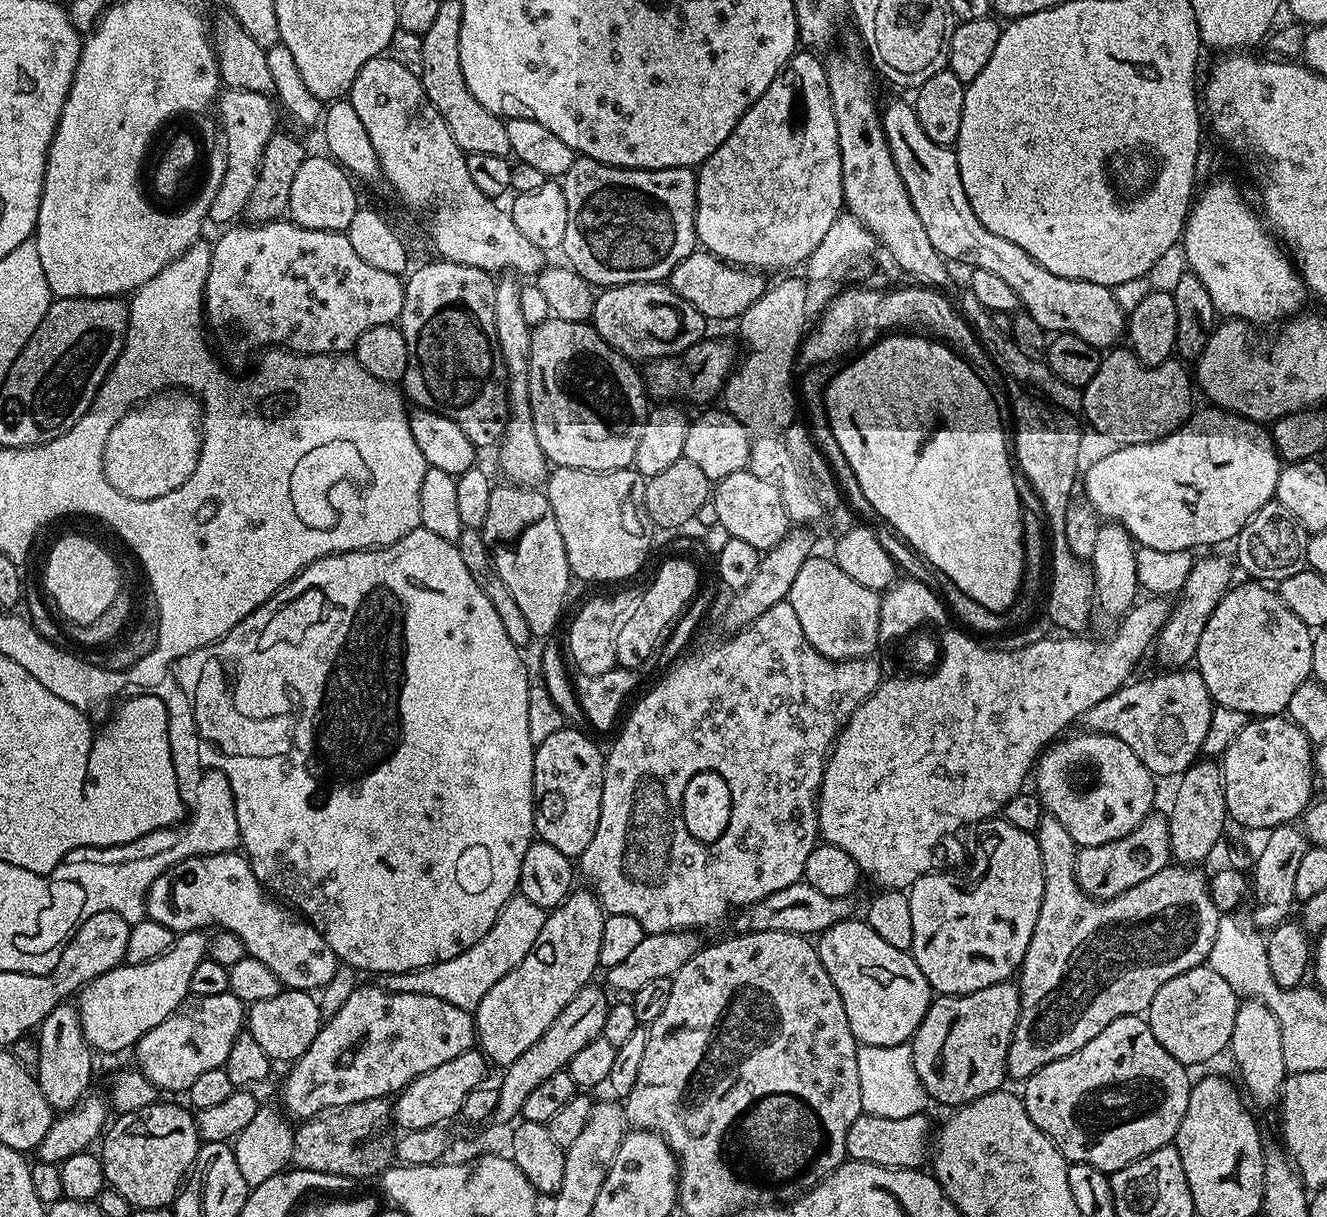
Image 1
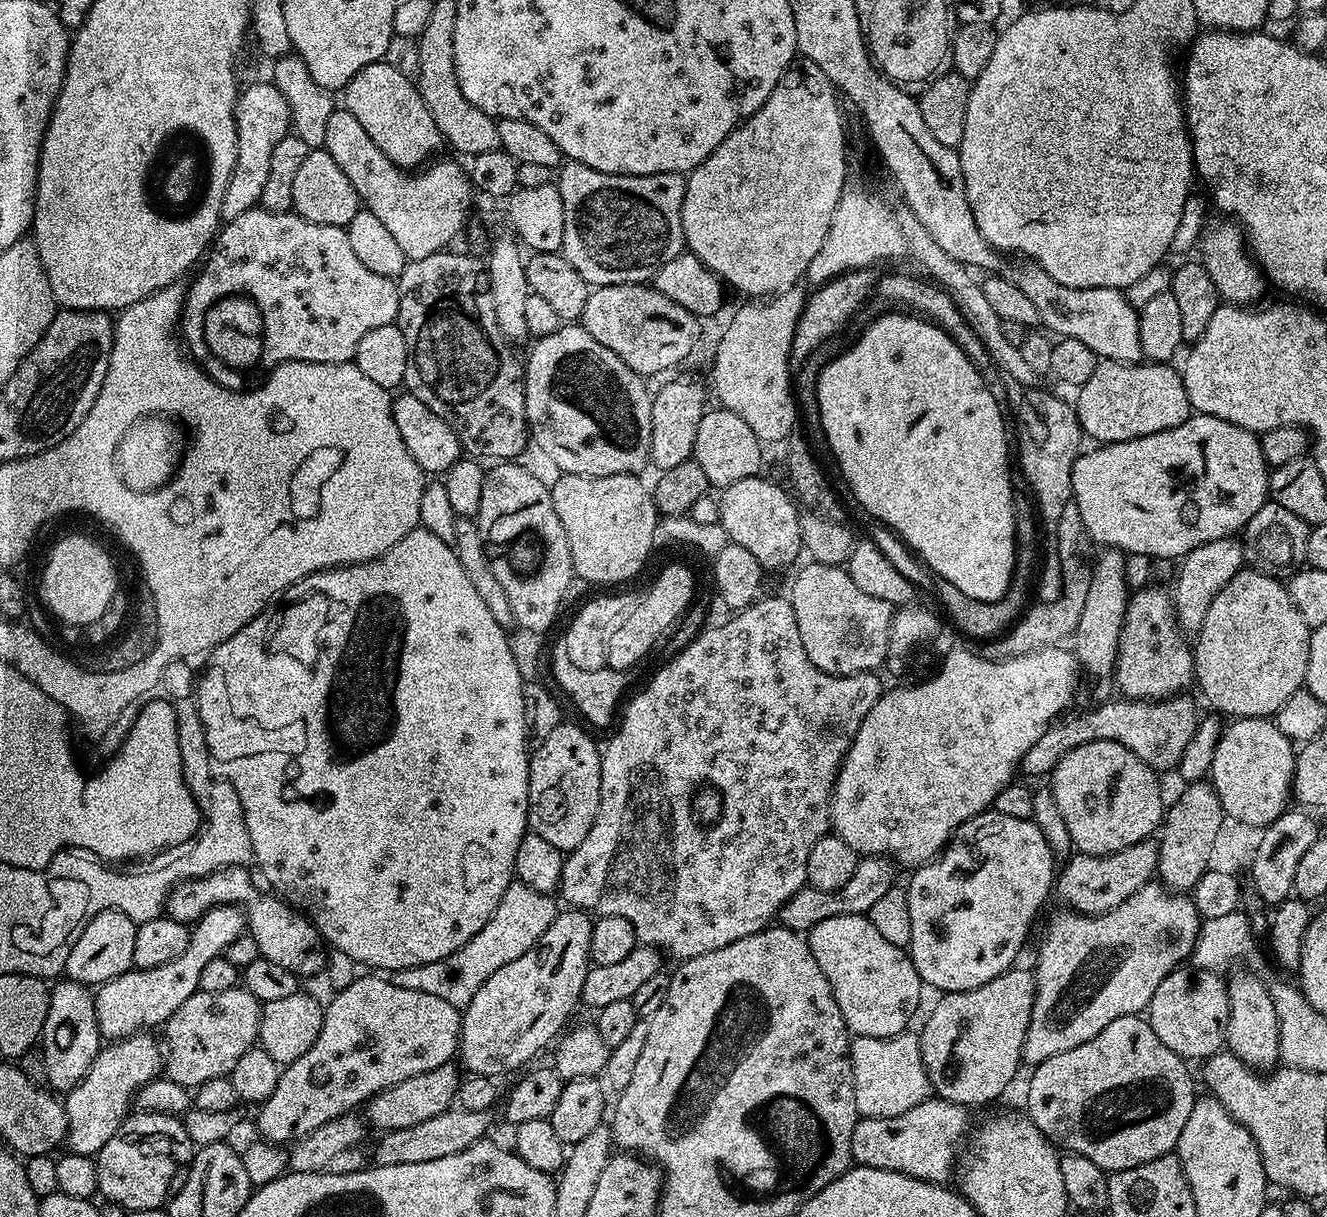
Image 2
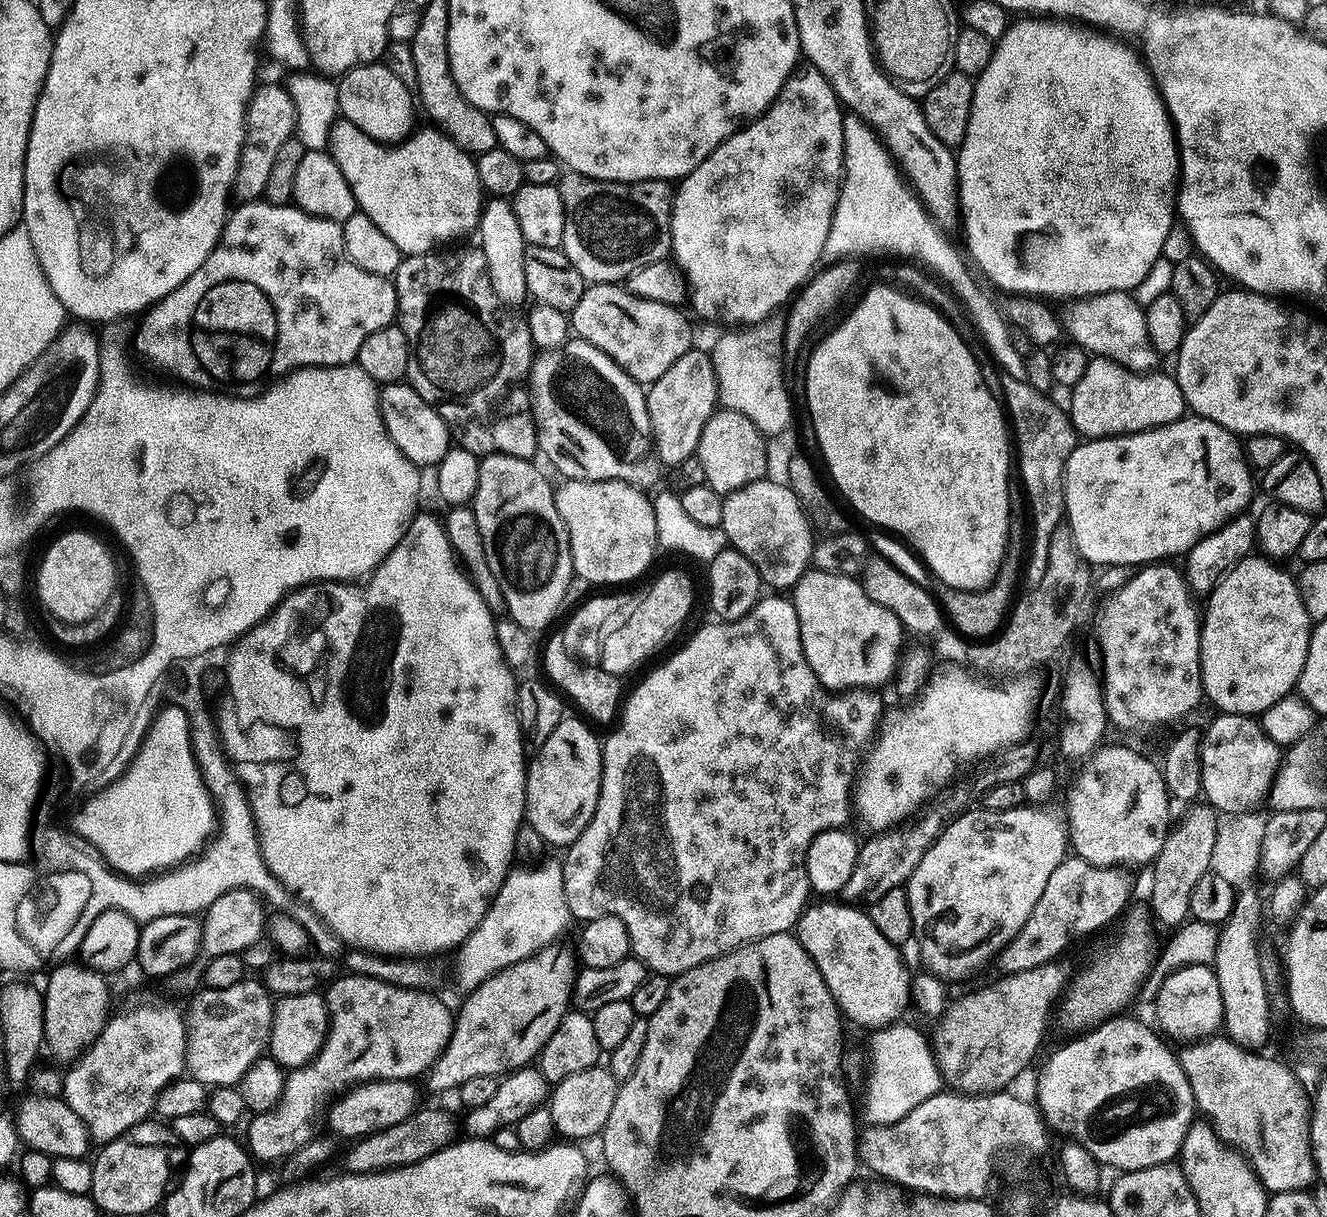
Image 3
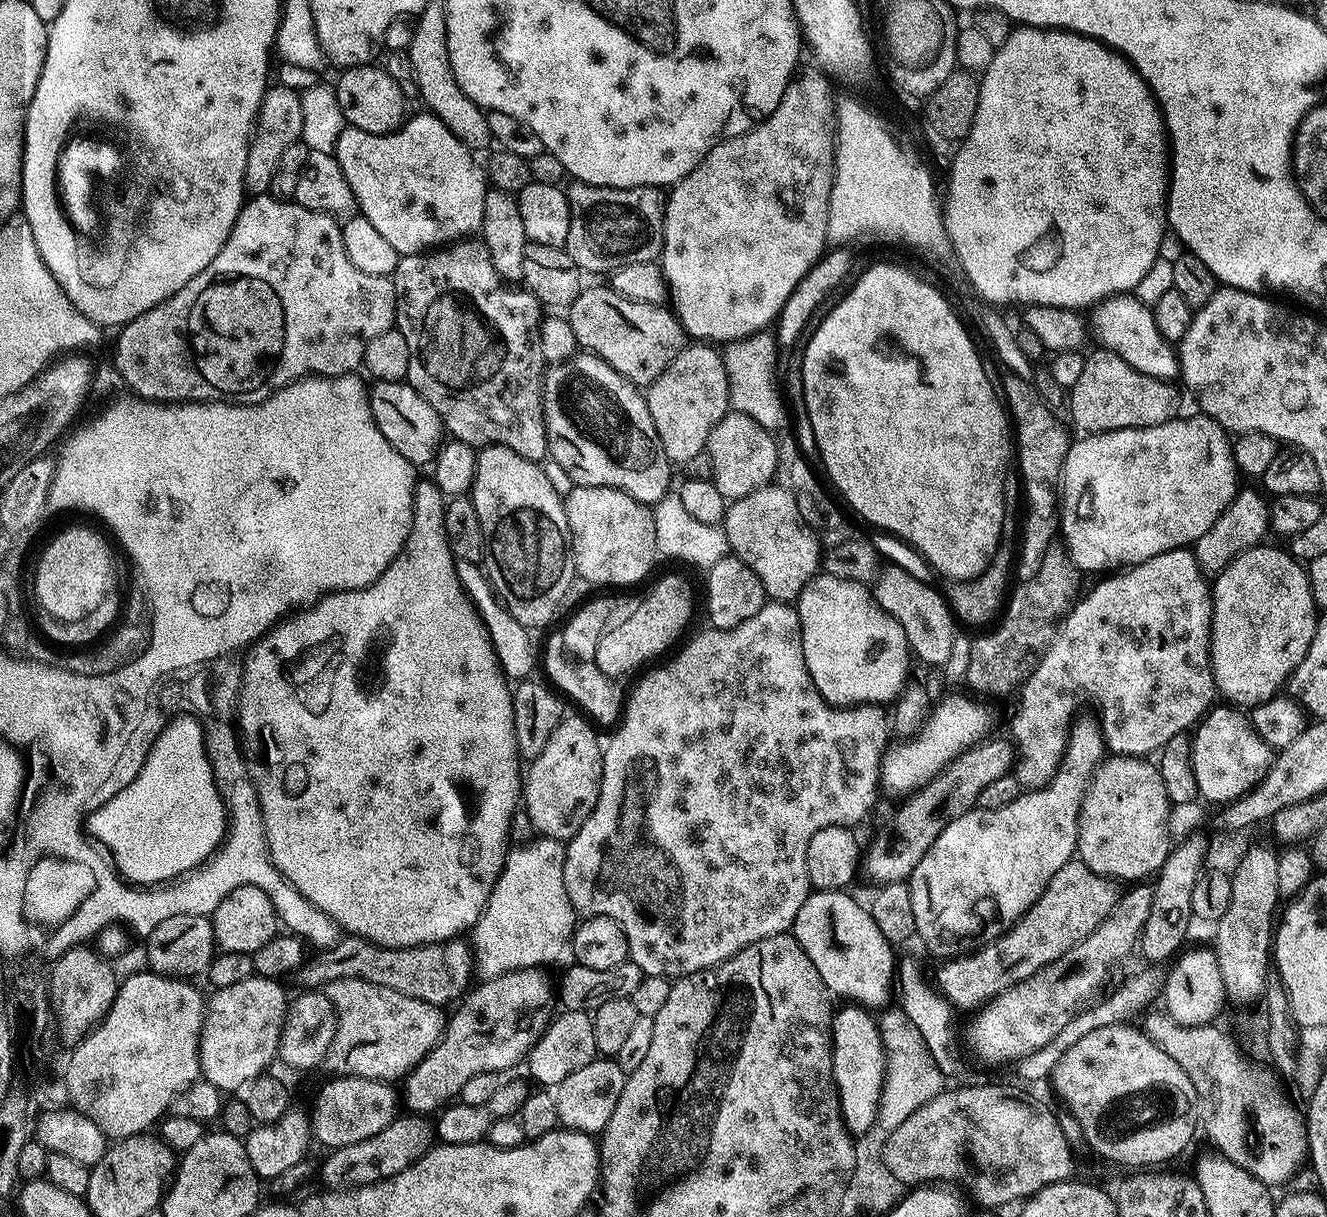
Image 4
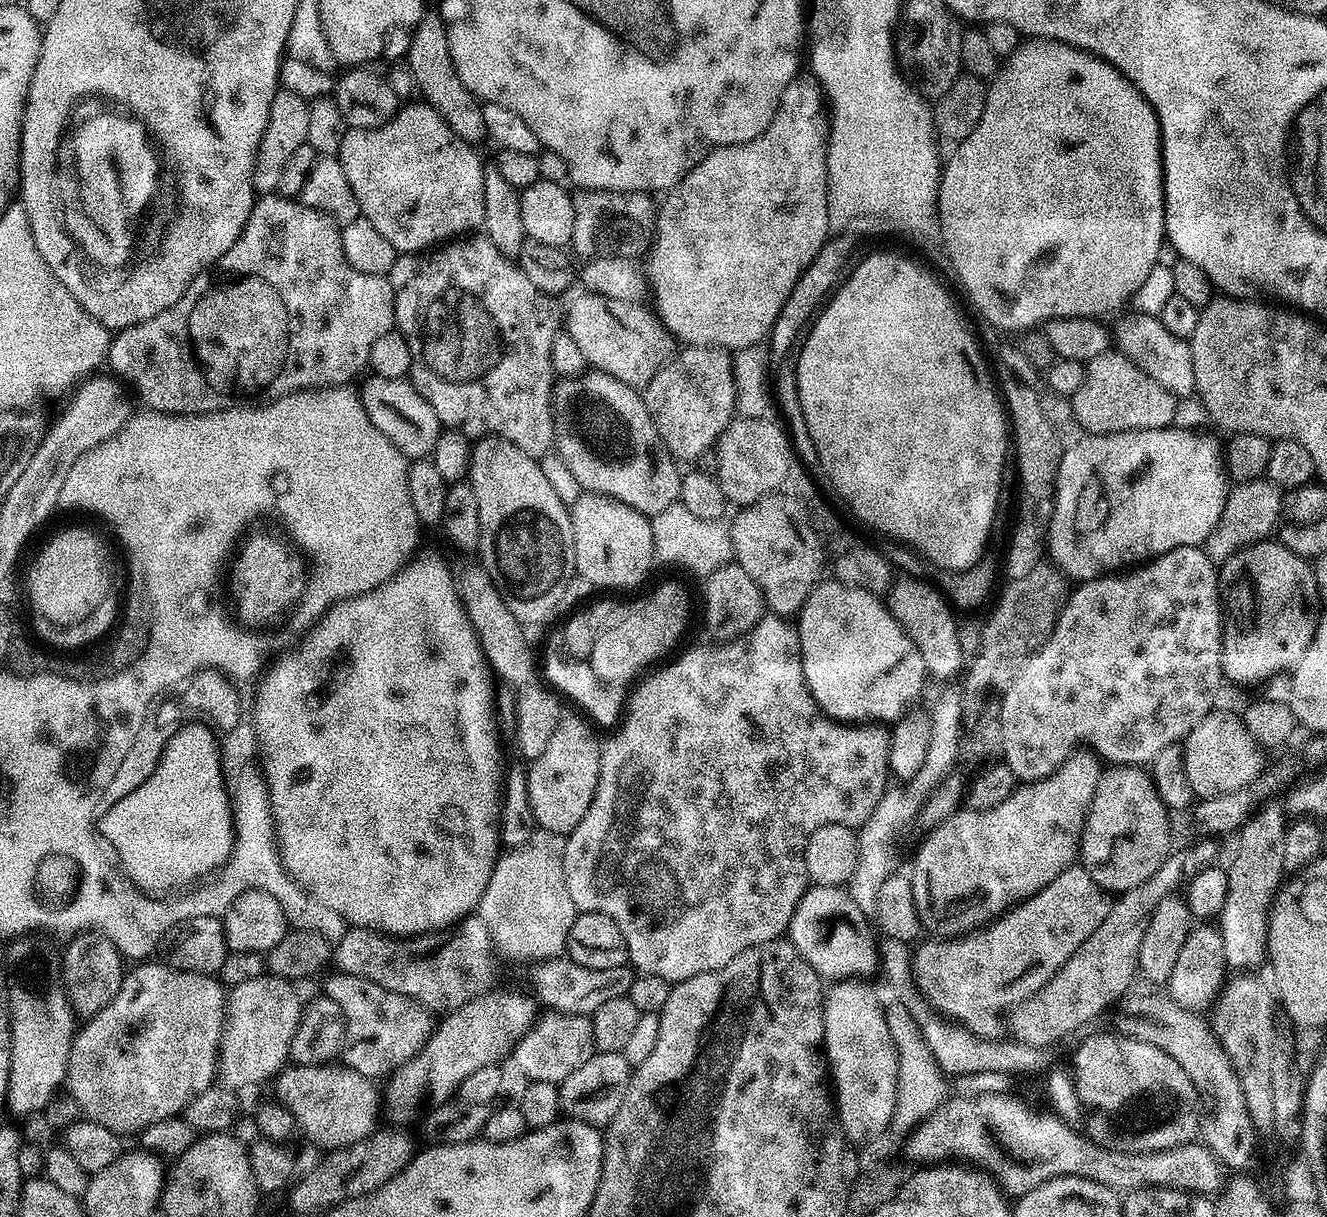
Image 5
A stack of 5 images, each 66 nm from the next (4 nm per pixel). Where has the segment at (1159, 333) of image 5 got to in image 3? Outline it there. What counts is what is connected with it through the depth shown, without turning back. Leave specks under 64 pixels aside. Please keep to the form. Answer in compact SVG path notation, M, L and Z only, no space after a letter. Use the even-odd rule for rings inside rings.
M1107 292L1073 299L1062 311L1062 328L1070 335L1071 343L1078 345L1093 357L1105 356L1108 360L1118 362L1132 372L1151 372L1157 367L1158 353L1150 342L1150 334L1146 334L1146 318L1144 308L1140 306L1132 292Z

